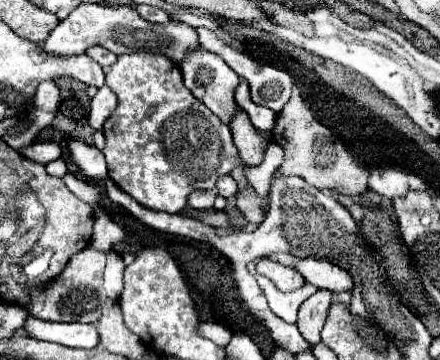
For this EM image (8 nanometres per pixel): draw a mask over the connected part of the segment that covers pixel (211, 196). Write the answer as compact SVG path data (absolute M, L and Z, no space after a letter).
M209 189L209 191L193 191L189 195L189 207L193 209L211 209L217 197L217 189Z

